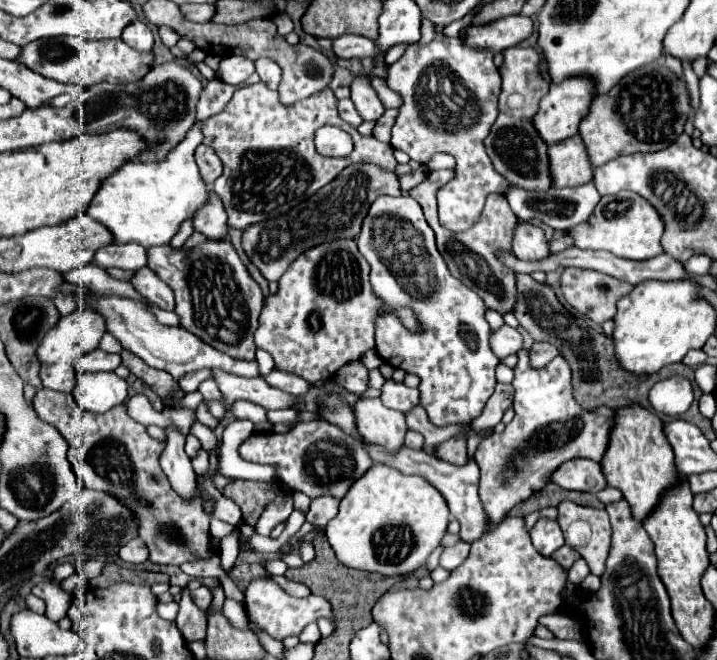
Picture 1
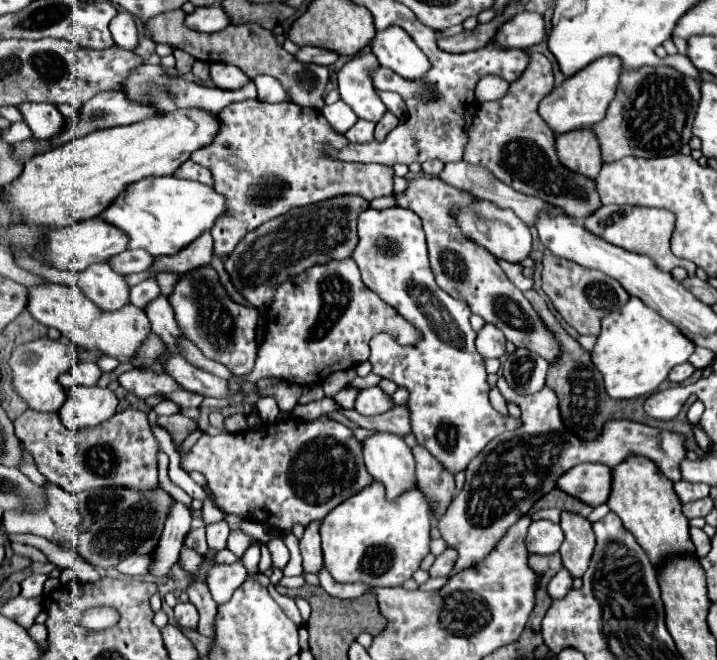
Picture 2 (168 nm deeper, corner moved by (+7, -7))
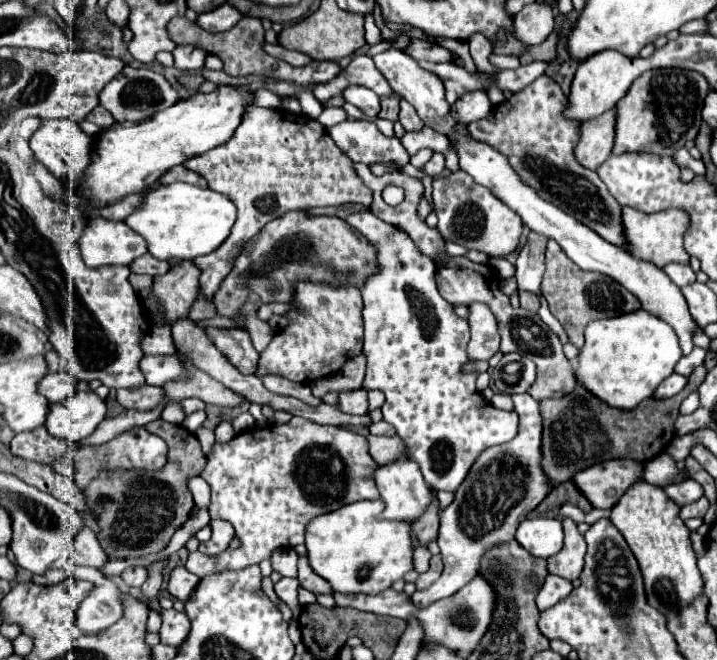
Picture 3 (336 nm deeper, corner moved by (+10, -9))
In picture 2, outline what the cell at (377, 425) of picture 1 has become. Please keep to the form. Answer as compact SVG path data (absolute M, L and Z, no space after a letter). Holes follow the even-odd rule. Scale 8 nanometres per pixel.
M372 432L372 436L362 442L362 452L370 476L386 486L388 500L416 486L414 456L400 436L392 432Z

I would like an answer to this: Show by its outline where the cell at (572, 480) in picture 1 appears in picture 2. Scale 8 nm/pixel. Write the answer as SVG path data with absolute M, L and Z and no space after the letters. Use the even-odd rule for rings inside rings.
M578 464L564 472L558 488L588 506L598 506L608 500L612 470L604 464Z

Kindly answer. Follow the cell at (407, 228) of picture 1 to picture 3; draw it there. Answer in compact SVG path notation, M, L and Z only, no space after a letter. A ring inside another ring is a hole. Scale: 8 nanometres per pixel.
M363 210L363 212L357 212L357 214L349 214L349 216L345 216L345 222L351 226L351 228L355 228L357 232L361 232L371 244L375 244L375 248L377 248L377 260L379 260L379 274L375 274L375 276L371 276L367 282L365 282L365 286L363 286L363 290L361 290L361 294L363 294L363 302L365 302L365 308L363 308L363 322L365 322L365 344L363 344L363 354L365 354L365 358L367 358L367 372L365 372L365 380L363 380L363 390L381 390L383 394L385 394L385 404L381 406L381 412L383 412L383 420L385 422L389 422L393 428L395 428L395 432L397 432L397 436L403 440L403 444L405 444L405 450L403 450L403 454L401 454L401 458L407 458L407 460L413 460L413 462L417 462L419 464L419 468L421 468L421 472L423 472L423 478L425 478L425 482L435 490L435 492L439 492L439 490L445 490L445 492L455 492L457 488L459 488L459 484L465 480L465 476L467 476L467 472L471 470L471 466L473 466L473 462L477 460L477 456L485 450L485 448L489 448L489 446L499 446L499 444L505 444L505 442L509 442L509 440L513 440L515 438L515 434L517 434L517 414L515 412L503 412L503 410L497 410L497 408L491 408L491 404L477 392L477 388L475 388L475 374L463 374L461 372L461 364L465 364L467 360L469 360L469 356L467 356L467 350L465 350L465 346L467 346L467 342L469 342L469 326L467 326L467 322L463 320L463 318L459 318L459 316L455 316L455 312L453 312L453 306L447 302L447 300L443 300L441 298L441 294L439 294L439 290L437 290L437 282L435 282L435 264L433 264L433 260L431 258L425 258L419 250L417 250L417 246L413 244L413 240L403 232L403 230L399 230L399 228L395 228L395 226L391 226L391 224L387 224L387 222L383 222L383 220L379 220L375 214L371 214L369 210ZM437 310L443 310L445 312L445 322L443 322L443 318L441 318L441 324L439 324L439 318L437 318Z

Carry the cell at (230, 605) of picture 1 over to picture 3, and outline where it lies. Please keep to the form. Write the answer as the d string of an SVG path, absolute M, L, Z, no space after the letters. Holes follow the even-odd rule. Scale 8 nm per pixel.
M291 418L287 424L269 424L265 428L253 428L237 434L229 444L215 444L213 452L207 456L207 466L201 472L203 480L211 486L209 514L211 518L231 522L241 546L227 548L225 552L213 558L189 554L185 566L195 576L203 578L205 574L221 570L241 570L263 560L271 560L273 550L303 544L305 526L311 518L333 512L345 504L379 498L377 486L373 482L373 474L377 472L377 468L379 464L371 458L365 436L339 426L319 426L315 422L307 422L305 418Z

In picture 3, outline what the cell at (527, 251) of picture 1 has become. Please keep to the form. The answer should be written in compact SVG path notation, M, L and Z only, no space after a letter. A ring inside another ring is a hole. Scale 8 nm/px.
M463 170L433 180L433 210L439 220L437 230L445 240L485 252L487 256L511 254L517 248L523 232L521 218L509 206L497 200L489 188L479 186Z

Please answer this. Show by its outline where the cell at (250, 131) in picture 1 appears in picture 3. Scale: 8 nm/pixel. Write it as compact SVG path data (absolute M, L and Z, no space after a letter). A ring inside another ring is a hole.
M249 106L241 126L227 144L187 160L185 168L201 174L211 190L233 198L239 212L229 238L213 254L193 260L201 270L199 284L201 294L207 300L213 300L225 276L233 270L233 262L241 254L243 246L259 234L267 222L289 210L337 206L347 202L357 202L369 208L373 202L371 190L363 186L361 178L353 170L353 162L335 146L327 130L317 120L303 114L291 114L287 110Z

